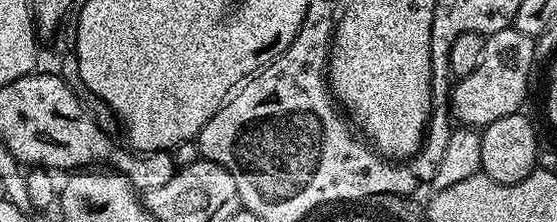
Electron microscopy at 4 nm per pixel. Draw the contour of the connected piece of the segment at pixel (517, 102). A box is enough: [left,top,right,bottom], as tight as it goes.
[451,26,534,130]

